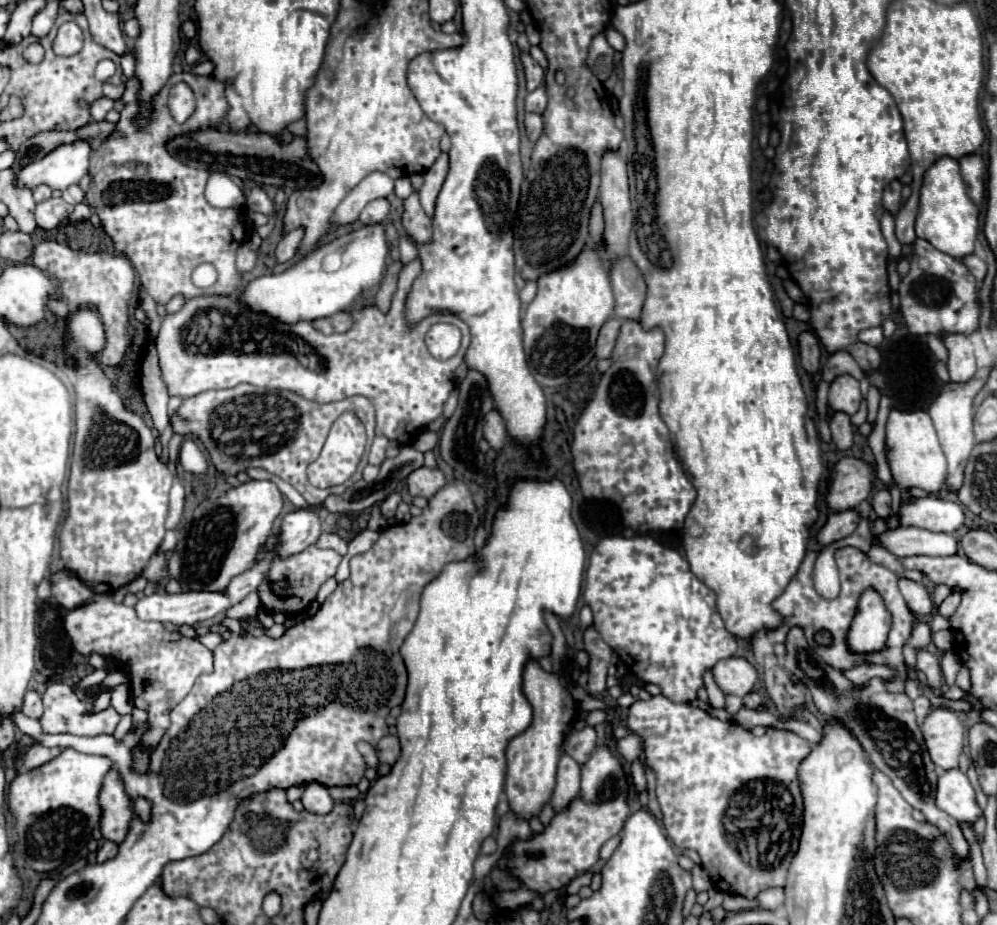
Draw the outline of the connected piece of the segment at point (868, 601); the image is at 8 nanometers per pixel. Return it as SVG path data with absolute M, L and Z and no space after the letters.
M869 588L863 592L859 602L859 612L849 628L847 644L853 652L873 652L885 648L885 638L889 634L891 618L881 602L881 596Z

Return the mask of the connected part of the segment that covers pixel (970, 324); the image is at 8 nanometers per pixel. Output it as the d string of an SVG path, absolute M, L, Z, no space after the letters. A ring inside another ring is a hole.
M917 238L913 242L913 268L907 276L901 278L899 284L899 304L901 314L905 318L909 334L917 338L925 338L929 334L941 338L947 334L965 334L971 336L979 328L979 294L977 294L977 280L973 274L961 264L959 260L939 252L927 240ZM925 258L929 262L927 270L917 266L917 260Z

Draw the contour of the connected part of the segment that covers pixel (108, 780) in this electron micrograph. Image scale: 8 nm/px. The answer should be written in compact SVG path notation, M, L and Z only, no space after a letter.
M115 766L103 778L103 786L99 792L99 806L101 806L103 838L113 842L123 842L131 830L133 814L131 814L129 796L125 792L123 778Z

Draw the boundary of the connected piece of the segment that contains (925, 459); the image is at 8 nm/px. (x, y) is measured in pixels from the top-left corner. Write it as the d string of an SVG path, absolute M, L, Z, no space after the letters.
M891 410L887 420L887 446L889 446L889 468L899 488L923 488L925 492L937 494L945 482L947 460L939 446L931 416L927 412L897 412Z

